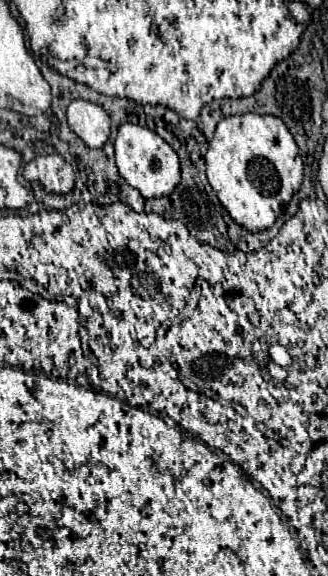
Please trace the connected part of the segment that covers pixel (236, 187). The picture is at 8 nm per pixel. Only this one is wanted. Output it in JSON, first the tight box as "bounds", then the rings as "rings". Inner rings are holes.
{"bounds":[205,114,303,232],"rings":[[[243,114],[229,116],[217,124],[205,154],[207,178],[229,216],[249,232],[271,228],[303,182],[303,160],[299,148],[281,120],[275,116]]]}

